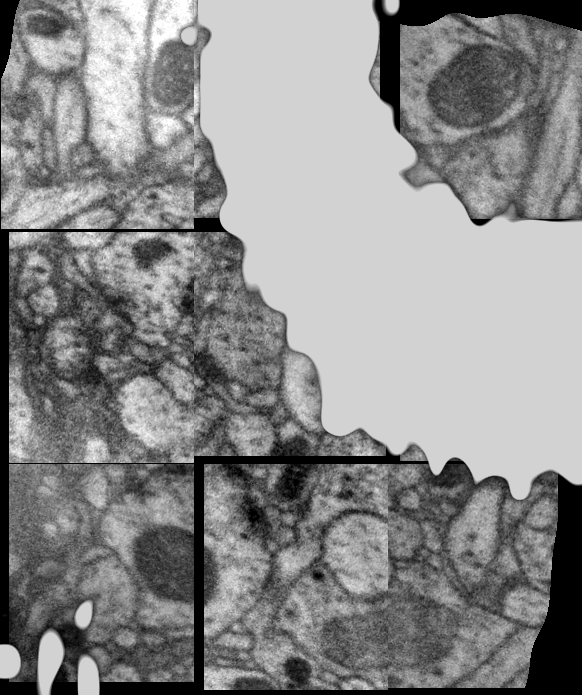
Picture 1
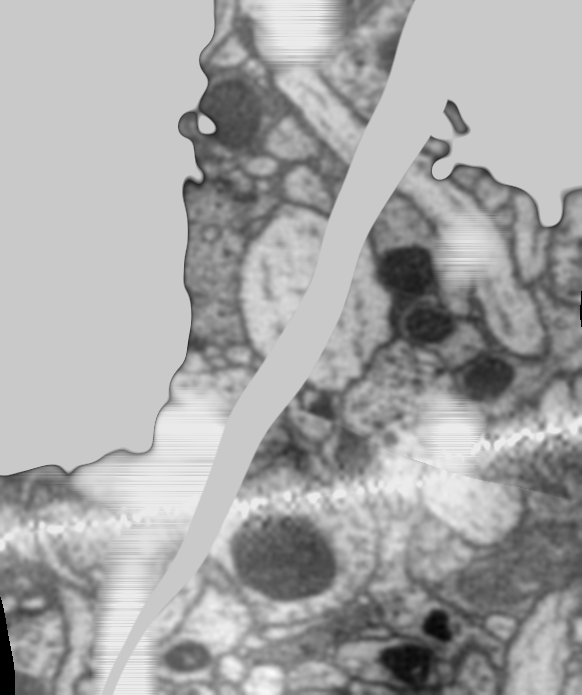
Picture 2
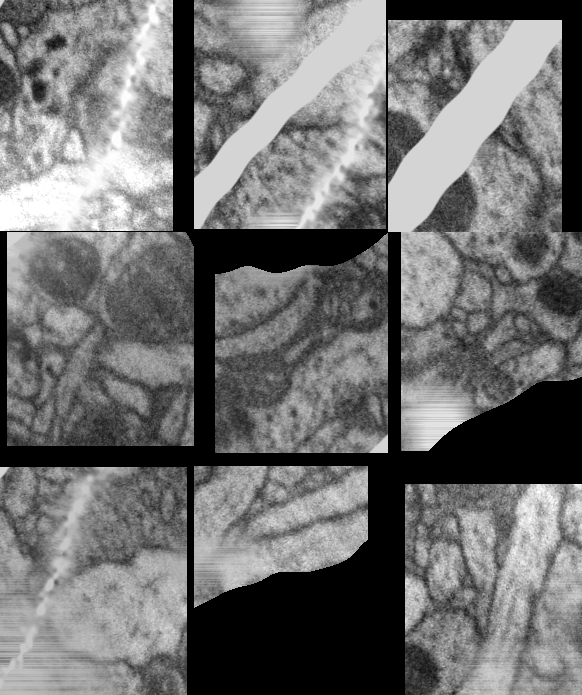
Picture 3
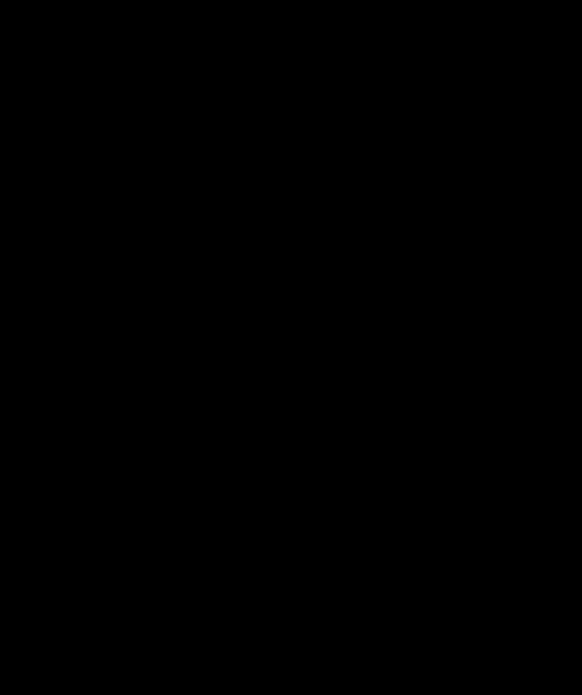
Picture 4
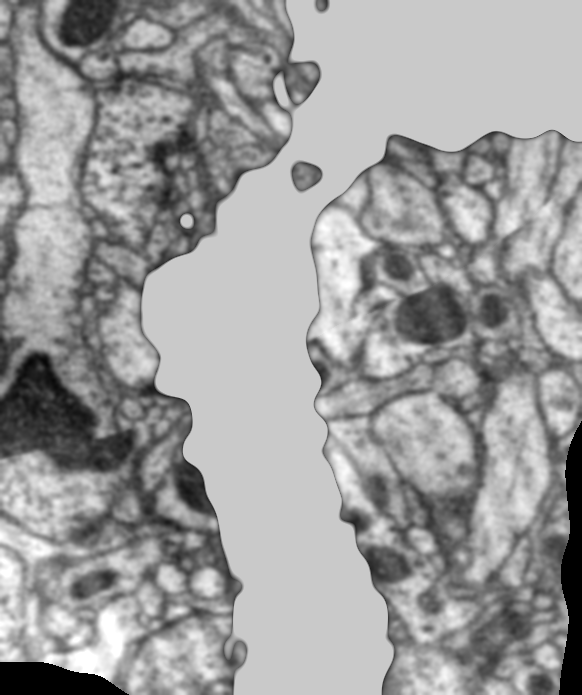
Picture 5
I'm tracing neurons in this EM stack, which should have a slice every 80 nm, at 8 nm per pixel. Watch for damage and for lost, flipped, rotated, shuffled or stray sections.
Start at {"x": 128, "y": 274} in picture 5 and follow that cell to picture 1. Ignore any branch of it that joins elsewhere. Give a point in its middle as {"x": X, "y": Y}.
{"x": 182, "y": 383}

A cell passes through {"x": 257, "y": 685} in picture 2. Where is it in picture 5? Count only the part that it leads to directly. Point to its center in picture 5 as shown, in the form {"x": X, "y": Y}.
{"x": 210, "y": 582}

